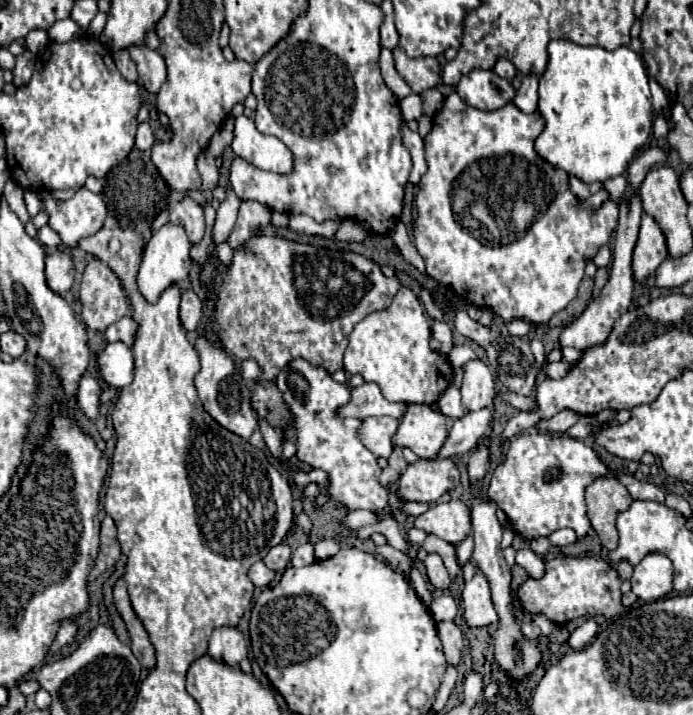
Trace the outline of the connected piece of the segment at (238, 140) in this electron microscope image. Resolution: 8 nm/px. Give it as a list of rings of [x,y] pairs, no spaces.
[[[236,116],[232,150],[236,156],[248,160],[256,168],[286,174],[290,162],[294,162],[292,152],[276,136],[266,136],[256,130],[250,118]]]

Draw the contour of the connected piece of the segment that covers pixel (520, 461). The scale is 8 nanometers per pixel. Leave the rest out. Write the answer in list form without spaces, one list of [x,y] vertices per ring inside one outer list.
[[[532,432],[520,434],[510,442],[506,460],[494,470],[486,494],[506,512],[514,532],[528,540],[550,536],[558,528],[572,528],[582,538],[590,530],[584,490],[606,474],[608,466],[604,460],[582,440]]]

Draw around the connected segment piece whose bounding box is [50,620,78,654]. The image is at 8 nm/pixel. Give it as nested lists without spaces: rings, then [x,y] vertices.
[[[64,622],[62,624],[62,628],[58,630],[58,636],[56,636],[56,640],[54,640],[54,644],[52,644],[52,648],[50,648],[50,654],[54,654],[54,652],[58,652],[62,646],[66,646],[68,642],[72,642],[74,638],[76,638],[76,632],[78,632],[78,626],[76,626],[76,622]]]

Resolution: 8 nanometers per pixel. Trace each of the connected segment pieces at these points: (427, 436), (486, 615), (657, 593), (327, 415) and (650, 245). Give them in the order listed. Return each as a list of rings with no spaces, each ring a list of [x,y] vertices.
[[[410,404],[394,434],[394,446],[410,448],[418,458],[432,458],[448,436],[446,416],[428,404]]]
[[[482,572],[466,582],[462,590],[462,604],[464,604],[464,620],[470,628],[484,628],[498,622],[498,614],[492,606],[490,586]]]
[[[650,552],[634,566],[630,578],[632,592],[642,600],[658,600],[672,592],[672,574],[674,566],[670,558],[662,552]]]
[[[292,360],[286,372],[282,368],[282,372],[276,376],[276,384],[278,388],[284,392],[284,400],[288,402],[294,418],[296,418],[296,430],[298,430],[298,460],[310,464],[312,468],[322,468],[324,472],[328,472],[330,476],[330,494],[332,498],[340,504],[346,506],[350,510],[372,510],[372,512],[382,512],[388,506],[388,490],[380,486],[380,472],[382,468],[376,464],[376,456],[362,446],[362,442],[356,438],[356,430],[360,428],[360,422],[354,418],[338,418],[334,416],[334,410],[344,406],[350,400],[350,388],[346,384],[340,384],[332,378],[330,372],[326,372],[324,368],[318,368],[314,364],[310,364],[308,360]]]
[[[648,214],[642,216],[640,236],[634,248],[632,256],[632,272],[634,272],[634,284],[642,284],[646,278],[650,278],[656,268],[668,258],[666,250],[666,238],[656,224],[656,220]]]

